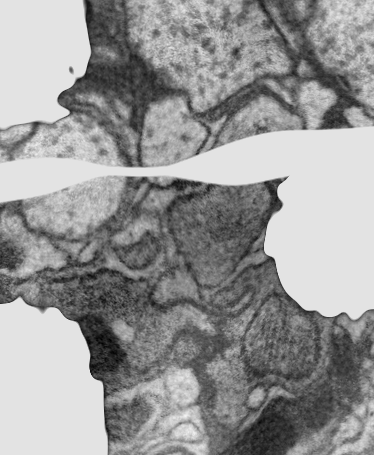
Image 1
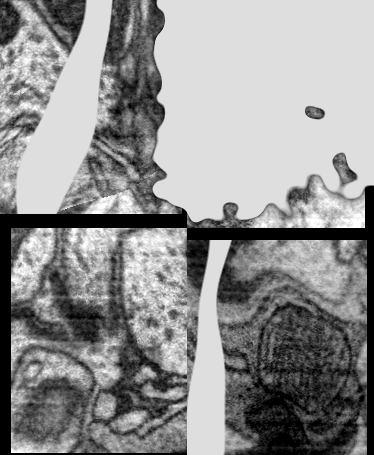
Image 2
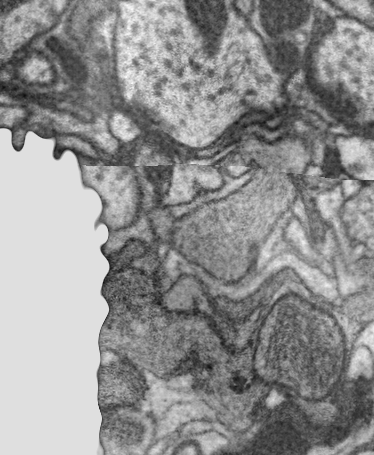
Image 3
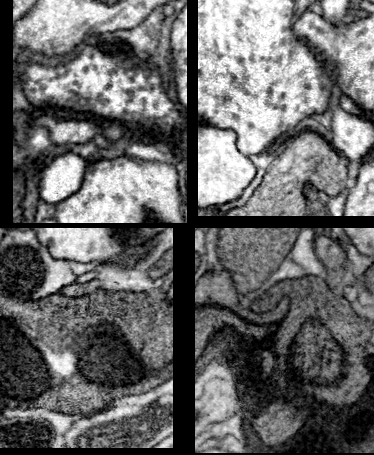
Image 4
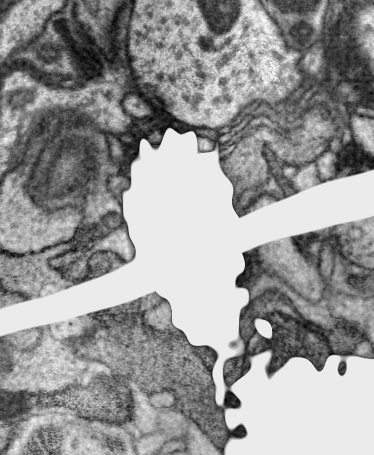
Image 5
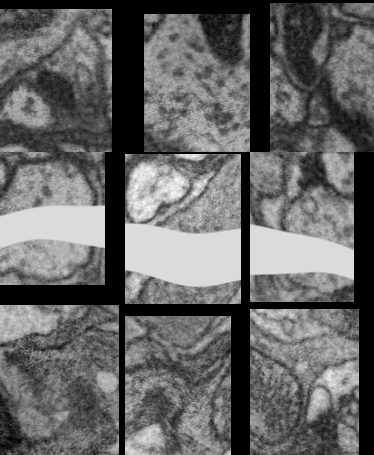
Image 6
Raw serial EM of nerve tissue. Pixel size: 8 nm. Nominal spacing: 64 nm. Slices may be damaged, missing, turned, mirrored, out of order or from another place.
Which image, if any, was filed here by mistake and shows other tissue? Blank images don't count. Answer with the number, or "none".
none

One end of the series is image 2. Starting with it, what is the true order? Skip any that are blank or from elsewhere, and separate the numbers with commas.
2, 5, 3, 6, 1, 4

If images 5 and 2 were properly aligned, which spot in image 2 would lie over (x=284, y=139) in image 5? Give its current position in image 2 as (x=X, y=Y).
(x=111, y=154)

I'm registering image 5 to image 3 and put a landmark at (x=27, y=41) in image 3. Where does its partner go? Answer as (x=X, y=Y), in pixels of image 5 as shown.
(x=39, y=23)

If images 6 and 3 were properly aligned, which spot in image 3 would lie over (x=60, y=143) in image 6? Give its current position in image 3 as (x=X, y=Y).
(x=69, y=105)

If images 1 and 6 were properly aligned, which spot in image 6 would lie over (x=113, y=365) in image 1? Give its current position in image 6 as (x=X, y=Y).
(x=100, y=417)

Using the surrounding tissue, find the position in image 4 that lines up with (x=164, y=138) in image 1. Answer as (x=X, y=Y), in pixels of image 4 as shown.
(x=206, y=170)

